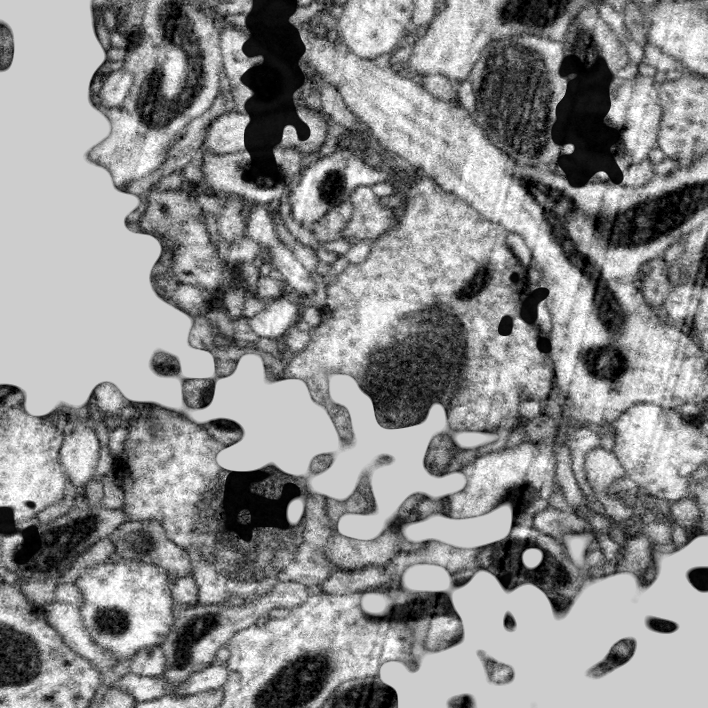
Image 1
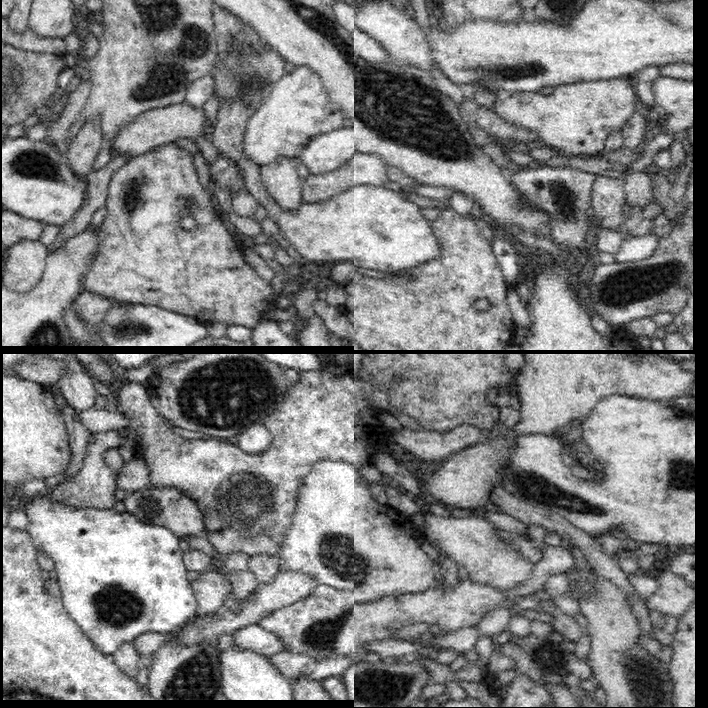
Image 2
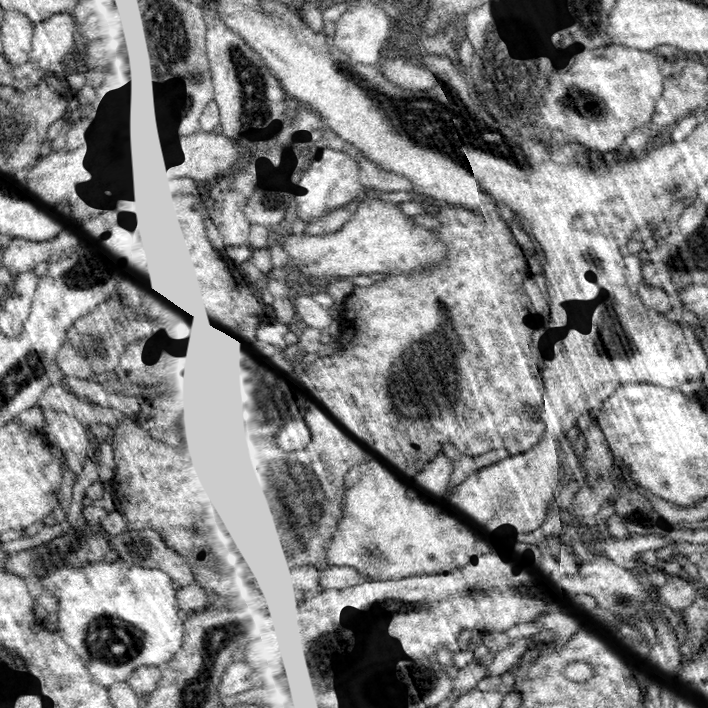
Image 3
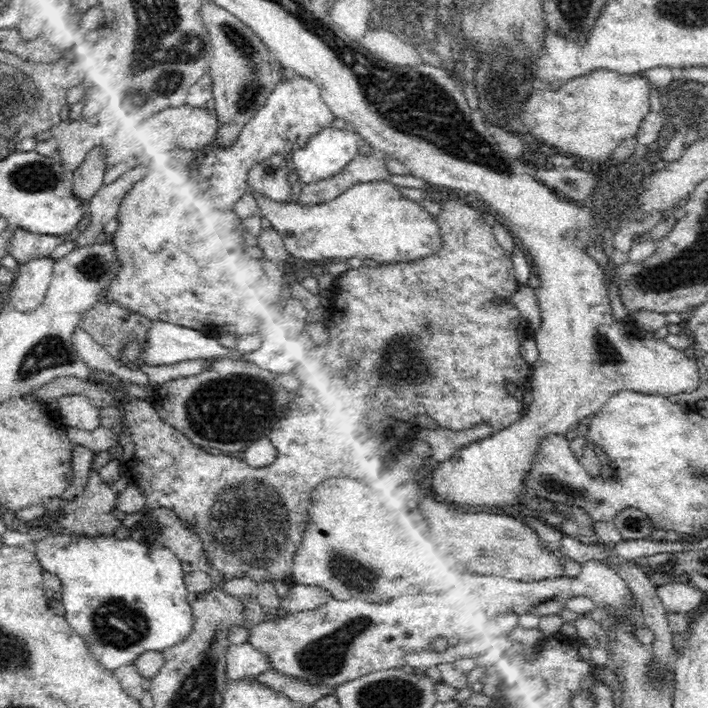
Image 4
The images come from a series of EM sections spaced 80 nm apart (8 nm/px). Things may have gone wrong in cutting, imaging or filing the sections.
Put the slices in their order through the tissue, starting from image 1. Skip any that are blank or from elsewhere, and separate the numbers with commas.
1, 3, 4, 2

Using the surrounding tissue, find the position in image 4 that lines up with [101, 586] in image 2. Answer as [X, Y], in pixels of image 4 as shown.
[103, 602]

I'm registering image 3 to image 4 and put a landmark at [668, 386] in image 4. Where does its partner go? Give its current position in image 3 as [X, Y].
[674, 375]

